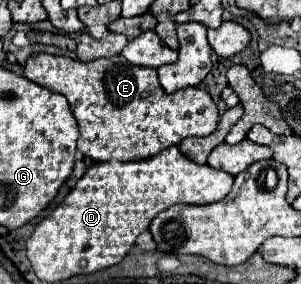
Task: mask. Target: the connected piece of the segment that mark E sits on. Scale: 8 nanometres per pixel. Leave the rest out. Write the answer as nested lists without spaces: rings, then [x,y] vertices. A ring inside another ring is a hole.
[[[39,53],[27,59],[25,77],[53,93],[61,93],[67,97],[71,111],[79,123],[79,141],[77,149],[93,159],[93,161],[141,161],[157,155],[161,149],[171,145],[179,145],[185,137],[205,137],[211,135],[219,123],[219,111],[213,103],[211,95],[199,87],[187,87],[183,91],[167,95],[157,79],[155,69],[129,65],[121,55],[111,59],[95,59],[95,61],[75,61],[69,57],[55,57],[47,53]]]

